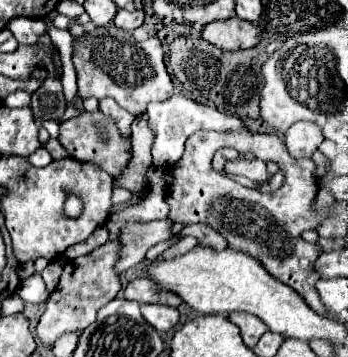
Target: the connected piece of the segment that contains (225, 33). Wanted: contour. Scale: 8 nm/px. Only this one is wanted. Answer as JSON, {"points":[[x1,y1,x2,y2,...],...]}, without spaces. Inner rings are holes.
{"points":[[233,16,227,20,215,20,205,26,203,38,221,50,243,50,259,44,257,26,253,22,243,22]]}

